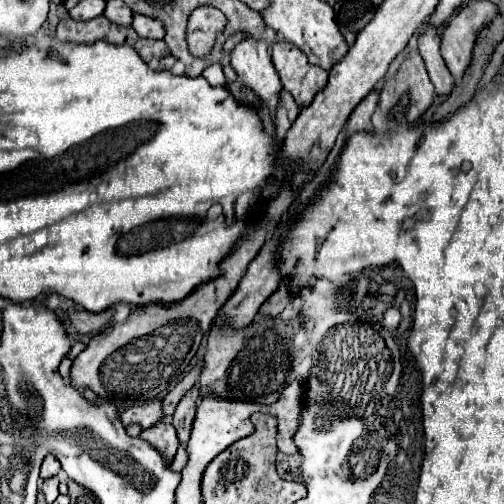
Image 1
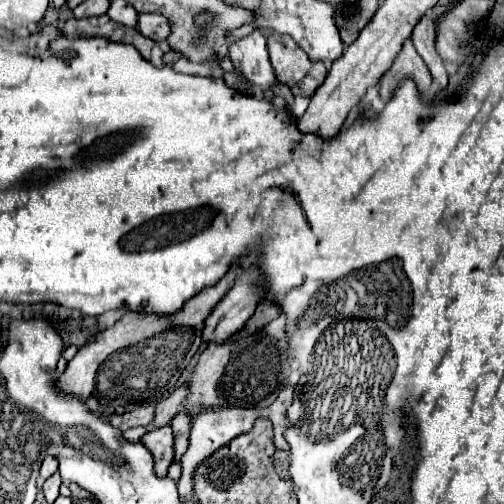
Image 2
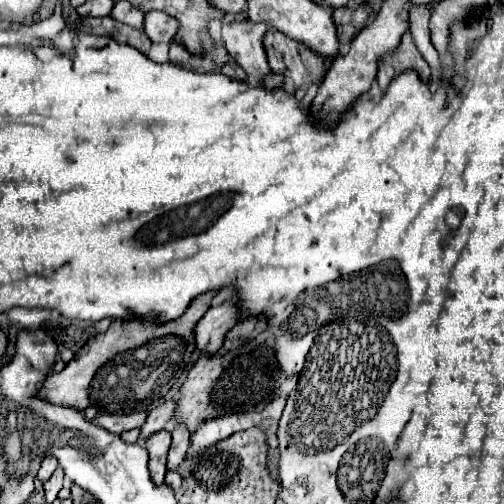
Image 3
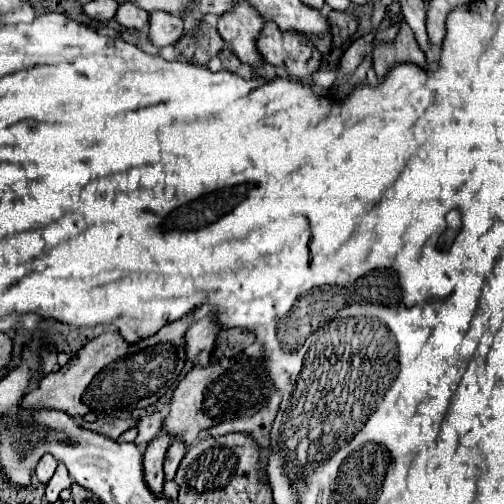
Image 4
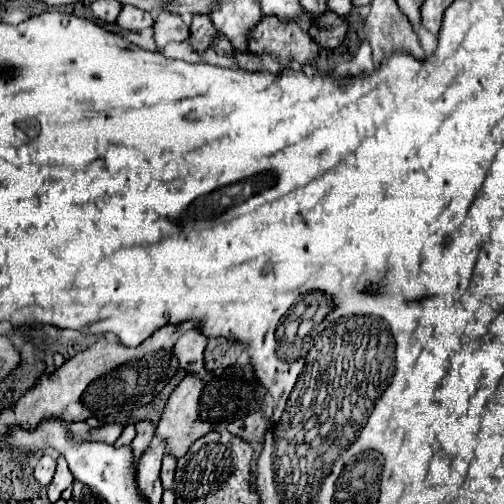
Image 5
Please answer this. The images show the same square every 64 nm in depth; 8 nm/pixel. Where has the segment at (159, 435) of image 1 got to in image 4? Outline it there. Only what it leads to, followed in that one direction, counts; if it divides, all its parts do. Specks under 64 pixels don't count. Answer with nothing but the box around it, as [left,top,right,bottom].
[144,432,172,494]

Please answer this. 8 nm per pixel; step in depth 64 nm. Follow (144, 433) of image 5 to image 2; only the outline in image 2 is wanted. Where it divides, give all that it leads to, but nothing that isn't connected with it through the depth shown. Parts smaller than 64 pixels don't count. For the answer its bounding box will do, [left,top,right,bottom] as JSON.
[146,384,188,430]

